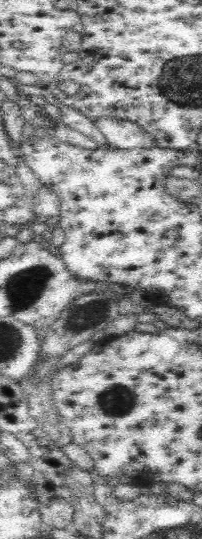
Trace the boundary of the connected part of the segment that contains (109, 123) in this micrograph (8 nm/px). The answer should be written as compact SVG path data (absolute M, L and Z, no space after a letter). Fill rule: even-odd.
M97 119L94 124L99 131L107 137L107 143L116 149L152 149L158 147L155 138L149 133L143 133L143 129L131 121L117 121L117 119Z

